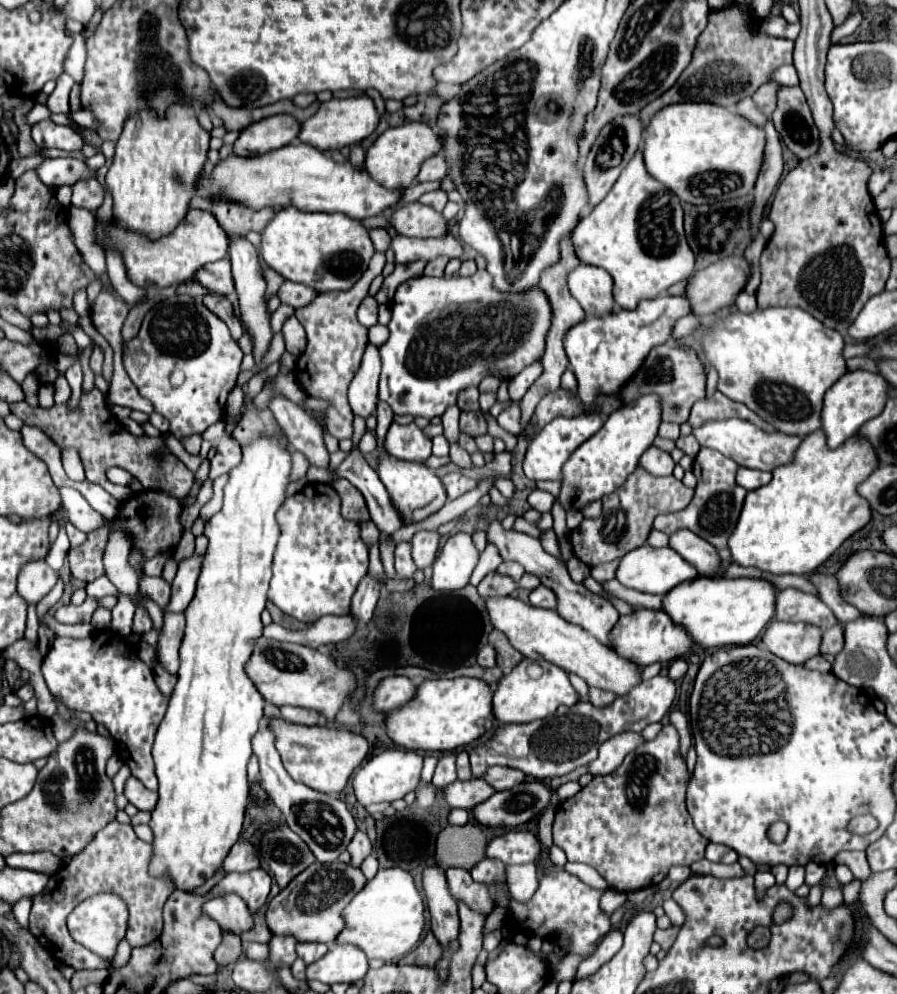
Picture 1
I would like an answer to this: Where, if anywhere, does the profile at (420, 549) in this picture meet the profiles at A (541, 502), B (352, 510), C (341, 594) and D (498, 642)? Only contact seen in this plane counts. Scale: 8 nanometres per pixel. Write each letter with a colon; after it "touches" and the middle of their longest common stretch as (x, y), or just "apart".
A: apart
B: apart
C: apart
D: apart

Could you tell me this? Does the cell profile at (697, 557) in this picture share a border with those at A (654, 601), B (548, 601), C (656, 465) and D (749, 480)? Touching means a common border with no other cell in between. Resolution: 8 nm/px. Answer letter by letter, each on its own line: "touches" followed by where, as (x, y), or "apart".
A: apart
B: apart
C: apart
D: apart

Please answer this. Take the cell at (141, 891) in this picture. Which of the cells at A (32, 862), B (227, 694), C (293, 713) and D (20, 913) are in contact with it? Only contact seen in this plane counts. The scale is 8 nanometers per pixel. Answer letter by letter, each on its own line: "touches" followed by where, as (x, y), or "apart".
A: touches (57, 871)
B: touches (163, 873)
C: apart
D: touches (29, 913)

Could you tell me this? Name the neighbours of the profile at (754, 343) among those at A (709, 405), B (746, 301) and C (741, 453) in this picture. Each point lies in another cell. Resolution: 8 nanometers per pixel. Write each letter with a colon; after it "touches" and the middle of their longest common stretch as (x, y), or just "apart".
A: touches (726, 396)
B: touches (746, 312)
C: touches (789, 434)

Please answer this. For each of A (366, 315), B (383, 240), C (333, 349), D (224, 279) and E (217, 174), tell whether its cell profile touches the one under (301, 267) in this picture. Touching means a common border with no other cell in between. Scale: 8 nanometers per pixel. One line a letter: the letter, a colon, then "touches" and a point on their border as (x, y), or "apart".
A: apart
B: touches (371, 241)
C: touches (354, 282)
D: apart
E: touches (319, 211)

